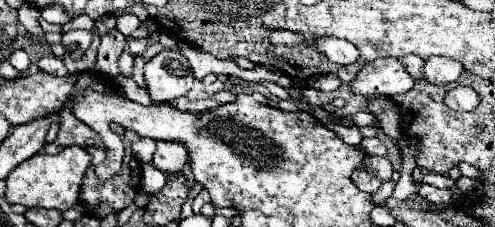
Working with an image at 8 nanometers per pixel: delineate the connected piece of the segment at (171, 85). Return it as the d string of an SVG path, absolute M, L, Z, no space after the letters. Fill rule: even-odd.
M165 49L145 63L147 93L153 103L173 101L189 93L195 83L189 61L173 49Z

